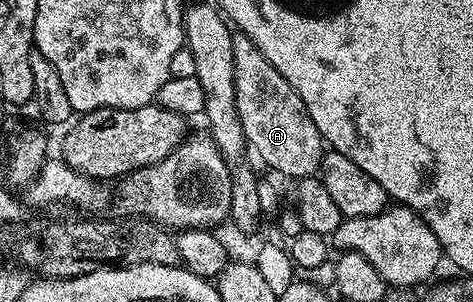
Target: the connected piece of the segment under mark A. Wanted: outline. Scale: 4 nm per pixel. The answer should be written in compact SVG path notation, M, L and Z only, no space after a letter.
M241 32L233 35L233 67L237 113L245 130L248 148L272 172L294 179L314 176L322 166L325 142L297 91L265 59L256 44Z

